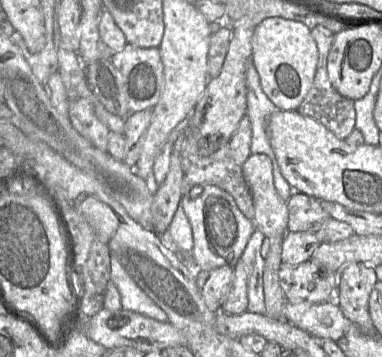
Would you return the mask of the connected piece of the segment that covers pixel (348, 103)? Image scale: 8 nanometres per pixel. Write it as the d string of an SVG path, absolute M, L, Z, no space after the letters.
M317 25L311 28L310 31L317 46L318 62L312 86L296 111L303 116L317 120L329 129L338 139L344 140L355 128L356 114L354 101L341 96L333 88L328 78L327 56L333 42L334 33L322 25Z

